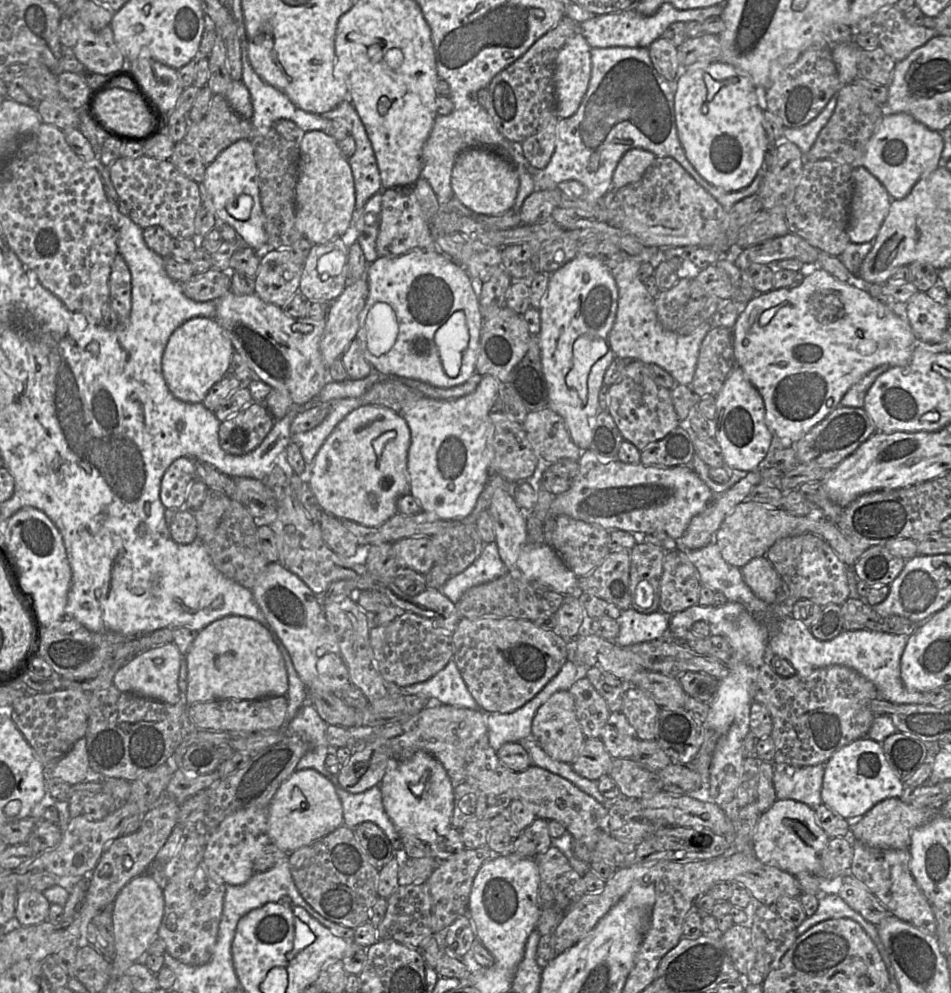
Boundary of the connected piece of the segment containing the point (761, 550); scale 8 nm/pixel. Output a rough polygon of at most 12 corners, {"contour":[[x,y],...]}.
{"contour":[[750,500],[726,516],[714,543],[742,568],[779,539],[813,534],[847,567],[856,551],[816,508],[808,516]]}

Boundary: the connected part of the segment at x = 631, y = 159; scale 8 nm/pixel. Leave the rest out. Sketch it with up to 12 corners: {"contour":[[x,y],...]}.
{"contour":[[630,149],[620,159],[611,189],[637,182],[656,156]]}

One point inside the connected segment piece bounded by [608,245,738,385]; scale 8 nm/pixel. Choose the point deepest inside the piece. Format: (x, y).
(637, 334)

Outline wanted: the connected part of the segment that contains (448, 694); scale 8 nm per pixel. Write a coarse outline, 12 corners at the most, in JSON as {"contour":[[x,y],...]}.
{"contour":[[454,659],[401,694],[482,711]]}

